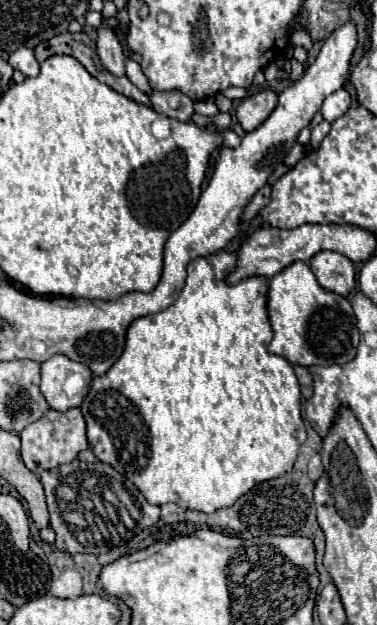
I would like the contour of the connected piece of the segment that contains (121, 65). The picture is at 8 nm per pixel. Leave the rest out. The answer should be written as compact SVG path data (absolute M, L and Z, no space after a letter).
M103 25L97 29L95 43L97 43L97 53L103 67L113 75L125 75L125 53L117 35Z

